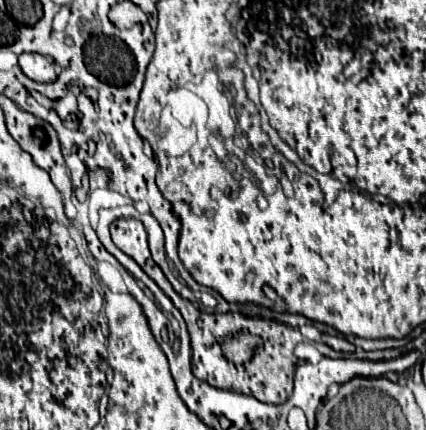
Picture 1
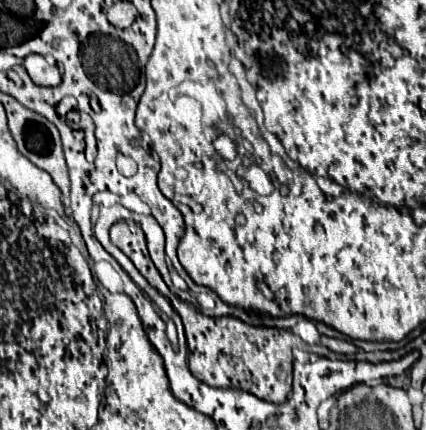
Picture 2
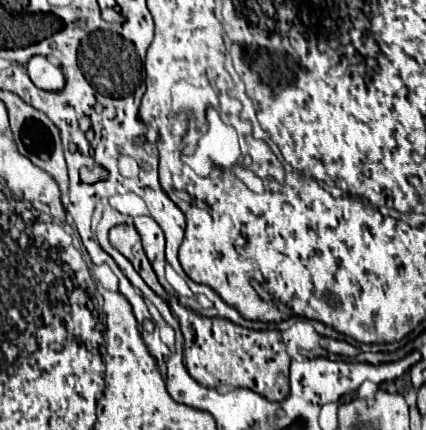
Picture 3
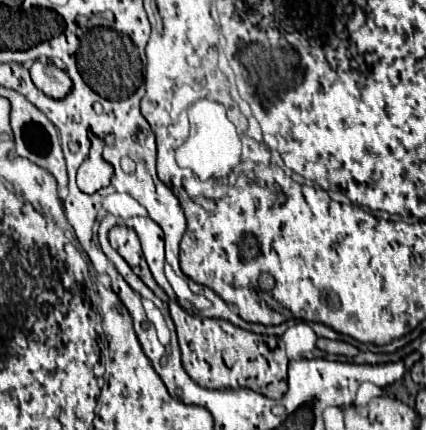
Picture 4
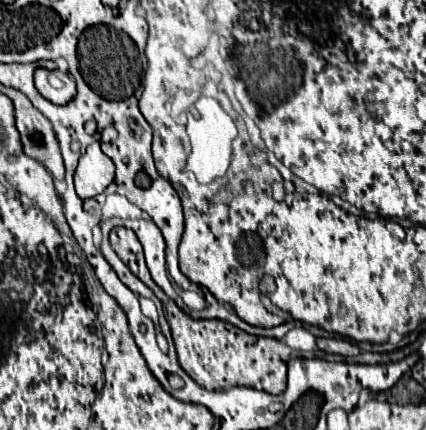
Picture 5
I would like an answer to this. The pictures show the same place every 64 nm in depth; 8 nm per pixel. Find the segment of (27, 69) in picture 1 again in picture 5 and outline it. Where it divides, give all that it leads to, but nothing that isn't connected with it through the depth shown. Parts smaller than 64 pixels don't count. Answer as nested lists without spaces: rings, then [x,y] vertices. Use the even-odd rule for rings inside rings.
[[[36,68],[34,82],[38,92],[54,104],[66,104],[76,94],[76,82],[72,80],[70,74],[64,74],[60,70]]]

